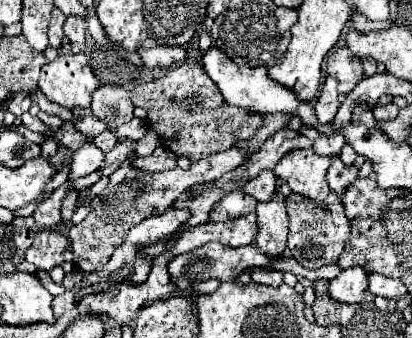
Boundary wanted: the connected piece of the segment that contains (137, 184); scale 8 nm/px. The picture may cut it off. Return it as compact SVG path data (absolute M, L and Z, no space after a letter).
M229 148L225 152L211 154L209 158L191 164L191 168L187 168L187 170L173 168L167 172L149 172L149 170L131 168L127 174L133 174L133 176L129 176L121 184L113 186L107 196L103 196L103 198L93 196L91 204L89 204L89 214L85 216L85 220L69 230L69 242L71 242L71 252L75 256L75 268L79 268L81 272L95 272L95 270L103 268L109 262L113 250L121 242L125 242L125 236L131 226L143 222L149 216L163 214L167 208L171 208L171 204L177 200L177 196L187 192L191 186L219 180L223 174L233 172L245 160L247 160L247 154L241 154L239 150Z

